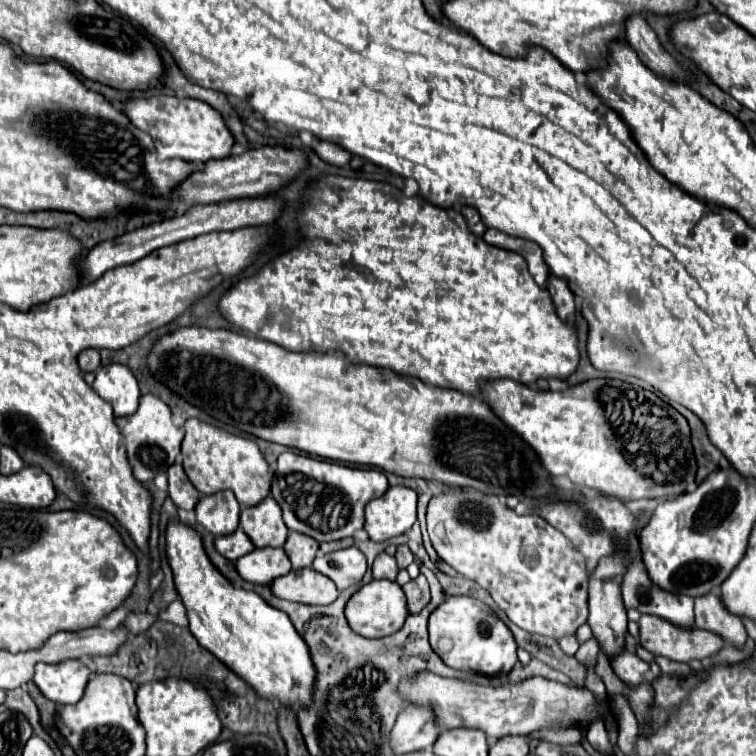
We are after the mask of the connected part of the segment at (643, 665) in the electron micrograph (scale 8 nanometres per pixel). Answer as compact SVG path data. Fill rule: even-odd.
M620 651L618 655L612 655L610 665L614 669L614 673L628 685L640 685L646 677L646 673L650 671L650 665L646 661L642 661L638 655L630 653L630 651Z

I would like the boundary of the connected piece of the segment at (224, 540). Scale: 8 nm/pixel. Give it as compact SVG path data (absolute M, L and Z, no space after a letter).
M238 527L234 533L224 535L224 537L216 537L216 549L220 555L224 555L230 561L240 559L242 555L250 553L254 549L254 543L244 535L244 531Z

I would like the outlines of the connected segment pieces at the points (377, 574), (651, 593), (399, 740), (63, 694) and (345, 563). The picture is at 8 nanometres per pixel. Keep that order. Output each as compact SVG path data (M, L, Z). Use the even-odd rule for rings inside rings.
M380 553L372 565L372 573L374 579L388 579L388 581L396 581L398 575L398 565L396 559L388 553Z
M640 557L628 561L620 589L626 609L658 615L680 627L694 627L694 599L658 589L658 585L650 581Z
M404 705L390 733L390 747L394 755L428 749L434 745L438 733L440 729L428 707Z
M68 659L62 663L38 663L34 671L34 683L46 699L58 705L78 703L84 695L90 669L80 659Z
M348 547L326 555L320 553L314 559L314 569L330 577L336 583L338 591L344 591L350 585L356 585L362 581L366 573L366 557L358 547Z

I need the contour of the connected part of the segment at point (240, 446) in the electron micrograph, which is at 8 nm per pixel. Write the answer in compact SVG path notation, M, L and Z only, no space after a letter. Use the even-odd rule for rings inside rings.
M188 419L184 431L186 431L182 441L184 471L190 483L194 483L194 487L200 493L212 495L216 491L230 489L234 491L238 503L244 507L252 507L260 503L264 497L268 497L272 473L268 473L268 463L254 441L232 435L224 429L202 423L198 419Z

